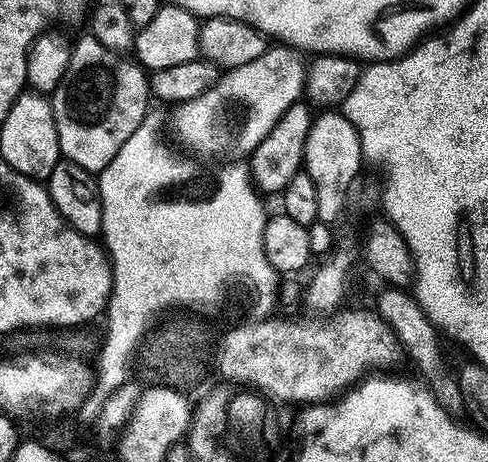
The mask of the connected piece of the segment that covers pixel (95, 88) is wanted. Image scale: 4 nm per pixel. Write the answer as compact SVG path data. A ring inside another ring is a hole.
M83 34L82 40L70 48L68 69L60 85L52 93L50 108L54 110L56 133L60 141L62 159L71 159L80 169L101 173L120 153L124 141L132 137L137 125L118 125L118 117L110 117L118 95L120 53L108 50L93 35Z

